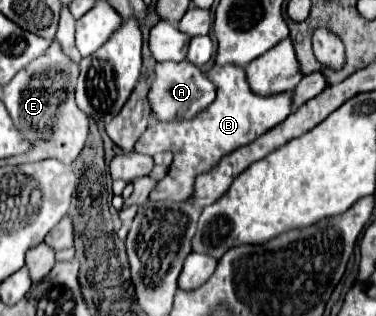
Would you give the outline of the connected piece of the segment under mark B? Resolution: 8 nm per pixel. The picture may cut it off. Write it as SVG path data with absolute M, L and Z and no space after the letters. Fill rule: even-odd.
M215 64L207 72L207 78L215 82L217 90L217 98L207 110L203 110L193 120L155 122L155 124L151 122L147 130L139 136L139 142L135 142L135 150L141 154L157 154L157 152L173 154L173 162L169 166L167 176L155 184L155 190L149 194L149 200L173 200L173 202L187 200L193 192L193 182L199 174L217 166L217 162L235 148L257 140L261 134L283 122L293 112L291 94L287 92L275 96L253 94L247 84L245 70L241 66Z

